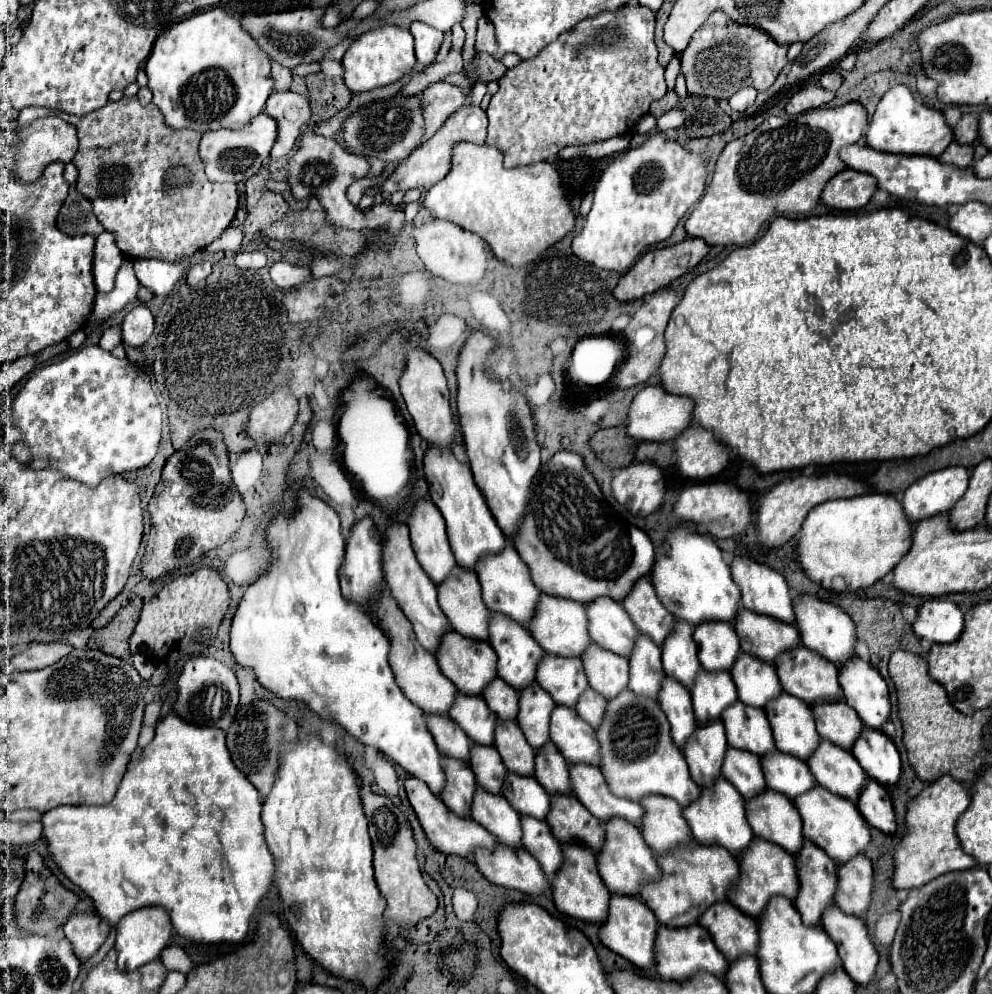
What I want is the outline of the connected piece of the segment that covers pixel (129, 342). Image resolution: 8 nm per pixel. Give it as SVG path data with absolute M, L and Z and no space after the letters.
M138 304L136 308L132 308L124 316L122 342L126 346L138 348L152 336L152 330L154 330L154 316L152 316L152 312L144 304Z

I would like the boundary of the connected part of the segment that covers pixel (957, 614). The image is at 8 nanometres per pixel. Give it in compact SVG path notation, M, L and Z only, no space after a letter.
M926 600L918 610L914 634L932 644L952 644L964 630L962 610L948 600Z

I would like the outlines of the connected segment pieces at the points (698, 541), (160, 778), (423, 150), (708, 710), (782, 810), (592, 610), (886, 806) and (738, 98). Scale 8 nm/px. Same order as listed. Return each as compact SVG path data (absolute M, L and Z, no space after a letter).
M676 528L668 534L664 544L666 554L656 556L656 564L650 572L650 580L656 588L660 602L676 618L698 626L702 622L736 622L740 612L740 588L734 582L730 568L726 566L720 548L710 536L690 532L688 528Z
M168 714L164 720L158 722L156 726L156 736L154 740L142 750L142 756L136 764L130 764L120 788L114 796L114 800L106 806L58 806L48 810L42 816L42 826L44 826L44 838L48 840L48 850L54 858L54 862L60 866L60 870L76 884L80 886L92 900L94 900L94 908L96 912L110 924L110 933L105 943L100 947L98 952L90 957L83 965L84 973L89 972L94 966L98 965L106 956L108 951L114 946L116 937L116 924L122 916L126 916L130 910L138 910L144 906L162 906L170 920L172 926L176 930L176 934L184 940L190 940L194 944L234 944L234 942L242 942L248 936L250 930L250 922L252 916L256 914L256 910L260 908L262 898L268 896L268 892L274 886L274 876L276 876L276 864L274 864L274 856L270 854L270 850L264 844L262 838L262 822L260 822L260 794L254 788L254 784L234 766L228 748L226 748L226 740L224 740L224 732L218 728L198 728L192 724L186 724L184 720L180 720L176 714Z
M462 106L460 110L456 110L444 124L442 128L426 142L422 144L418 150L414 150L410 154L410 158L406 158L398 170L394 170L394 174L384 182L384 192L394 194L398 190L414 190L420 188L422 192L430 190L430 186L434 186L438 180L442 180L448 170L450 170L450 152L454 148L456 142L472 142L472 144L484 144L486 142L486 128L488 128L488 120L486 120L486 112L480 106Z
M698 672L692 690L692 706L696 720L706 726L712 720L718 720L726 708L738 700L734 680L730 672Z
M766 790L766 794L746 802L746 816L756 838L782 846L794 858L800 854L804 846L802 818L788 798Z
M598 598L598 602L586 606L586 612L590 620L590 638L600 648L630 658L640 632L626 610L610 598Z
M874 780L866 782L866 790L862 790L862 798L858 800L858 810L866 818L866 822L884 834L896 834L896 814L888 790Z
M742 88L742 90L736 92L728 102L730 102L732 110L736 110L736 112L746 112L746 108L752 106L754 98L756 98L756 90L754 90L754 88Z

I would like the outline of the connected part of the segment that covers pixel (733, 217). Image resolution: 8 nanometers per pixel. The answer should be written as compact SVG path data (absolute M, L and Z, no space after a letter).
M850 102L834 110L816 108L798 114L794 118L778 118L778 116L766 118L756 130L752 130L744 138L730 142L722 150L710 186L706 188L698 206L692 210L692 214L684 224L686 234L694 238L702 238L710 246L730 246L730 244L744 246L744 244L752 244L758 238L762 226L774 220L776 216L810 212L818 204L818 196L824 184L844 168L844 164L838 158L838 150L842 146L856 144L864 136L866 124L868 124L866 110L860 102Z

